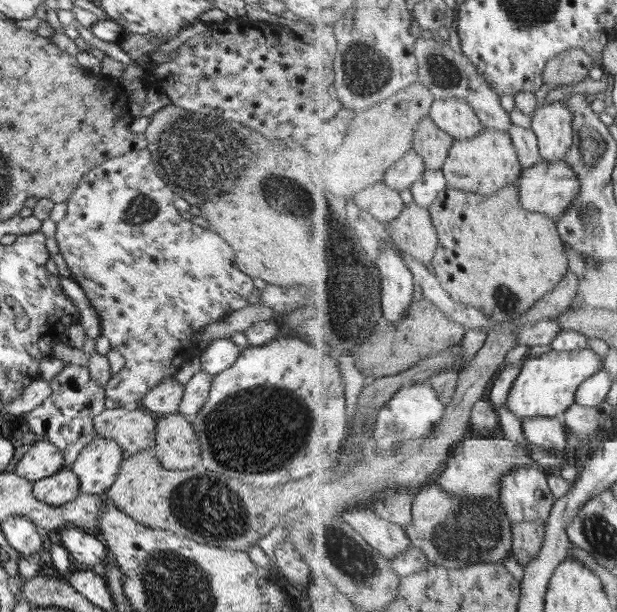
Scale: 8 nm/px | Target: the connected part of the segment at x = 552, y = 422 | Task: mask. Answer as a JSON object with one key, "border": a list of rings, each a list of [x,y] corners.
{"border":[[[534,417],[520,419],[524,438],[531,444],[543,447],[549,454],[570,453],[567,445],[566,424],[555,417]]]}

